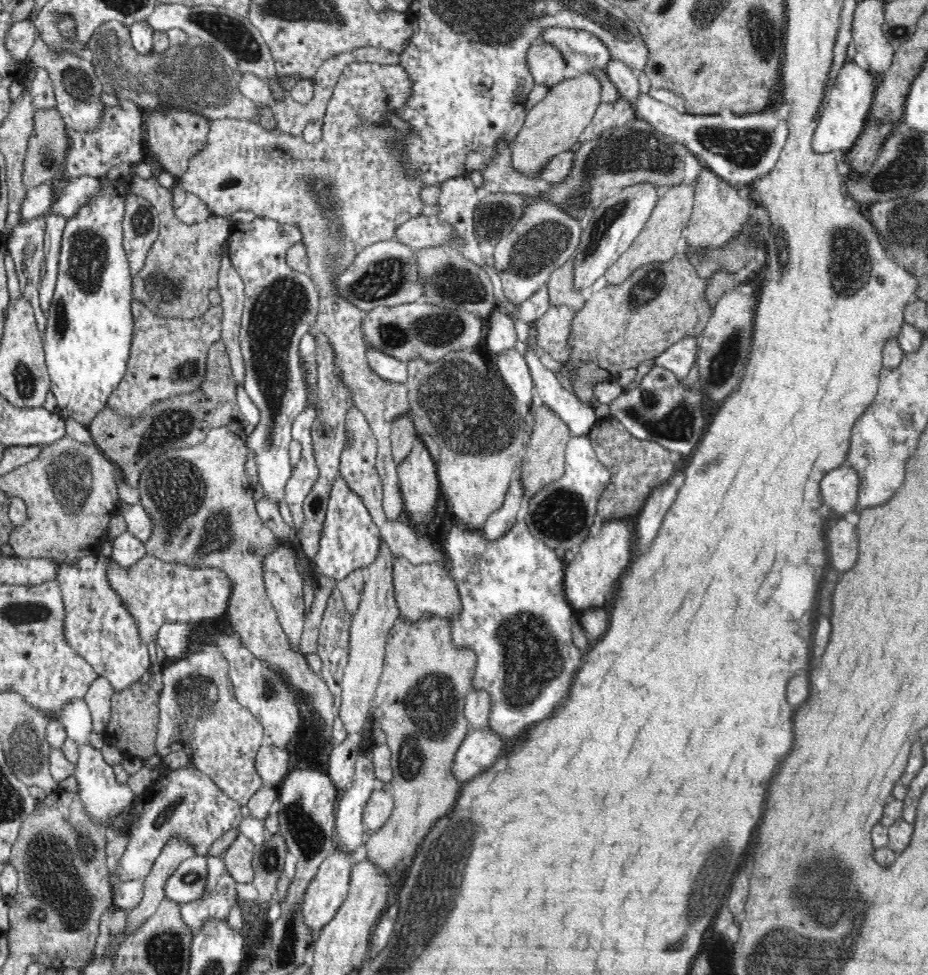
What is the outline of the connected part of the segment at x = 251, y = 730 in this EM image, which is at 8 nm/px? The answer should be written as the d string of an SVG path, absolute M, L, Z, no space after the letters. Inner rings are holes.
M209 629L197 630L191 636L191 645L187 653L178 657L175 661L165 662L161 672L163 678L163 689L158 691L158 730L156 730L156 754L152 758L143 761L143 767L137 773L129 775L126 783L140 797L151 785L149 768L162 764L164 756L171 752L186 752L194 766L200 772L212 778L230 798L241 805L247 805L249 798L252 798L263 785L266 784L262 777L256 773L256 754L263 745L263 726L256 720L256 717L245 709L236 699L233 692L232 678L229 677L229 662L220 652L217 645L217 634Z

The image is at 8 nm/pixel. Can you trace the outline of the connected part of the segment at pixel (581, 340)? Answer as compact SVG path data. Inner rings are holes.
M681 250L668 262L640 266L618 286L606 284L599 291L589 295L582 308L576 311L572 334L568 336L568 345L572 347L572 352L570 358L562 363L561 376L557 376L558 379L566 384L578 401L594 408L596 399L593 387L596 382L610 382L614 378L618 379L618 375L624 370L638 369L641 362L656 359L684 337L701 337L703 328L706 327L713 311L704 288L706 288L706 280L698 276L696 269L688 262L687 256ZM567 363L572 363L576 369L571 385L567 382L570 378L569 370L565 366Z

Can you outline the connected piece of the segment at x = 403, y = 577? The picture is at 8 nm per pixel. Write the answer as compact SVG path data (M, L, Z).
M396 556L396 560L393 560L393 562L394 570L392 570L392 581L394 581L394 597L396 597L396 603L401 613L398 619L414 622L420 617L426 616L427 613L434 613L437 616L448 618L450 618L450 616L457 617L458 614L460 614L460 610L462 610L462 601L456 583L442 565L438 563L413 565L406 562L401 556Z

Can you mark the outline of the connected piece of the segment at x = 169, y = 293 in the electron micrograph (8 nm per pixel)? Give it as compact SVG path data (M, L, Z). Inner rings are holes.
M131 176L129 194L143 197L158 211L160 230L156 242L148 250L142 270L132 278L132 298L144 303L159 317L191 319L206 312L211 304L209 292L217 286L221 245L226 242L232 220L225 215L211 213L198 224L184 224L174 216L173 196L157 178L143 179ZM183 278L183 281L180 281ZM180 282L182 285L180 285Z

